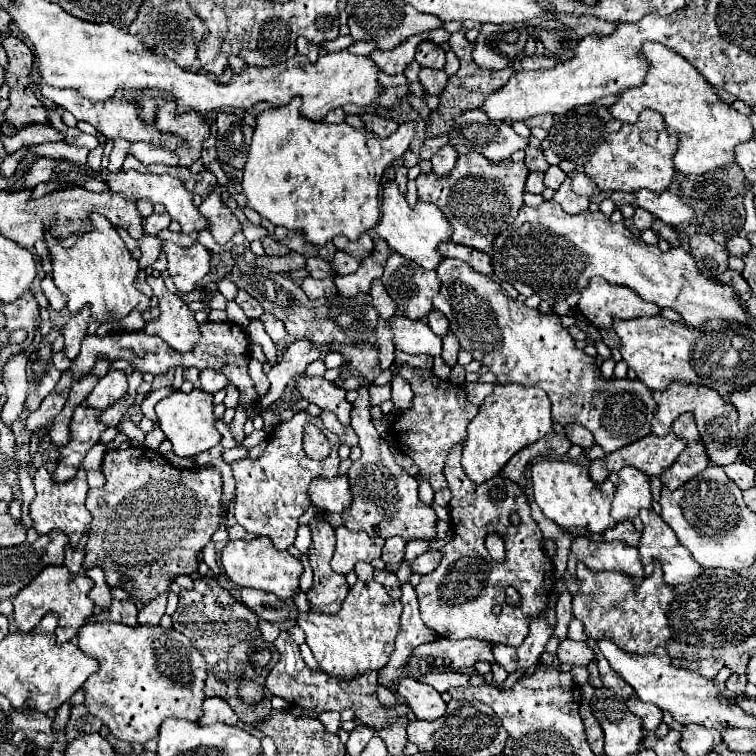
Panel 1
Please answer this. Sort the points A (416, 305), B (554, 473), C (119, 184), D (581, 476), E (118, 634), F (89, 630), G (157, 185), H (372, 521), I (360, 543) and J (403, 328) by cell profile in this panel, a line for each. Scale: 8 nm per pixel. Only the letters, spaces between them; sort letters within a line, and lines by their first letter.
A
B D
C G
E F
H
I
J

